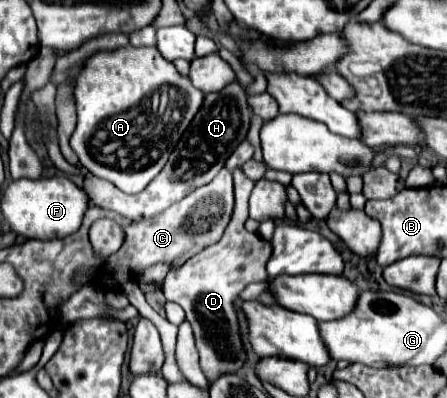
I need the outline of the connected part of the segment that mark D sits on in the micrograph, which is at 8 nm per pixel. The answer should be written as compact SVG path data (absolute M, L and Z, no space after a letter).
M234 169L234 193L236 205L232 219L222 235L222 239L204 249L202 253L188 259L180 269L174 269L164 279L164 297L168 301L178 303L186 311L186 319L192 323L196 349L200 353L200 367L206 373L208 381L214 381L222 373L236 371L244 365L246 353L242 349L242 341L238 335L238 319L234 309L234 299L238 299L240 291L248 283L258 283L268 279L266 263L272 255L272 243L262 239L258 233L250 233L244 229L244 221L248 219L248 197L252 193L254 181L244 177L242 169Z

